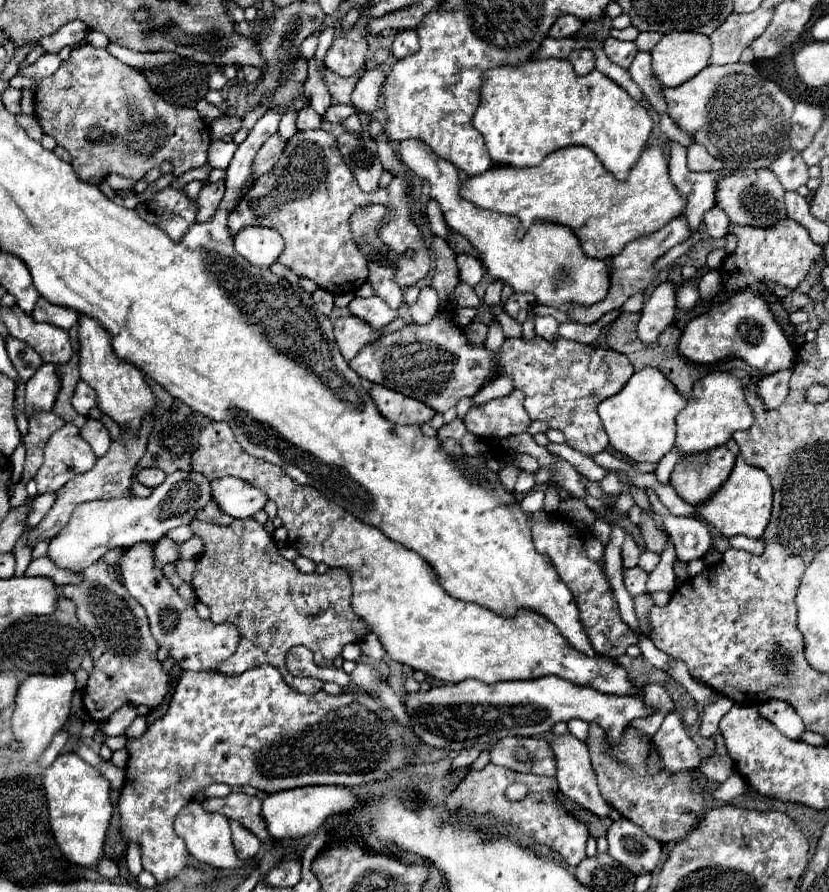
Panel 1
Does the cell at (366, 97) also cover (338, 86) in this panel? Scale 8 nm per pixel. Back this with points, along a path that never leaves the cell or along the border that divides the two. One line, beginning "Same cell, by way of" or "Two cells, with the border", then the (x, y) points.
Two cells, with the border (352, 104), (353, 91), (355, 90), (357, 83), (359, 83), (359, 81), (363, 78), (363, 75), (365, 75), (365, 73), (368, 71), (369, 66)

